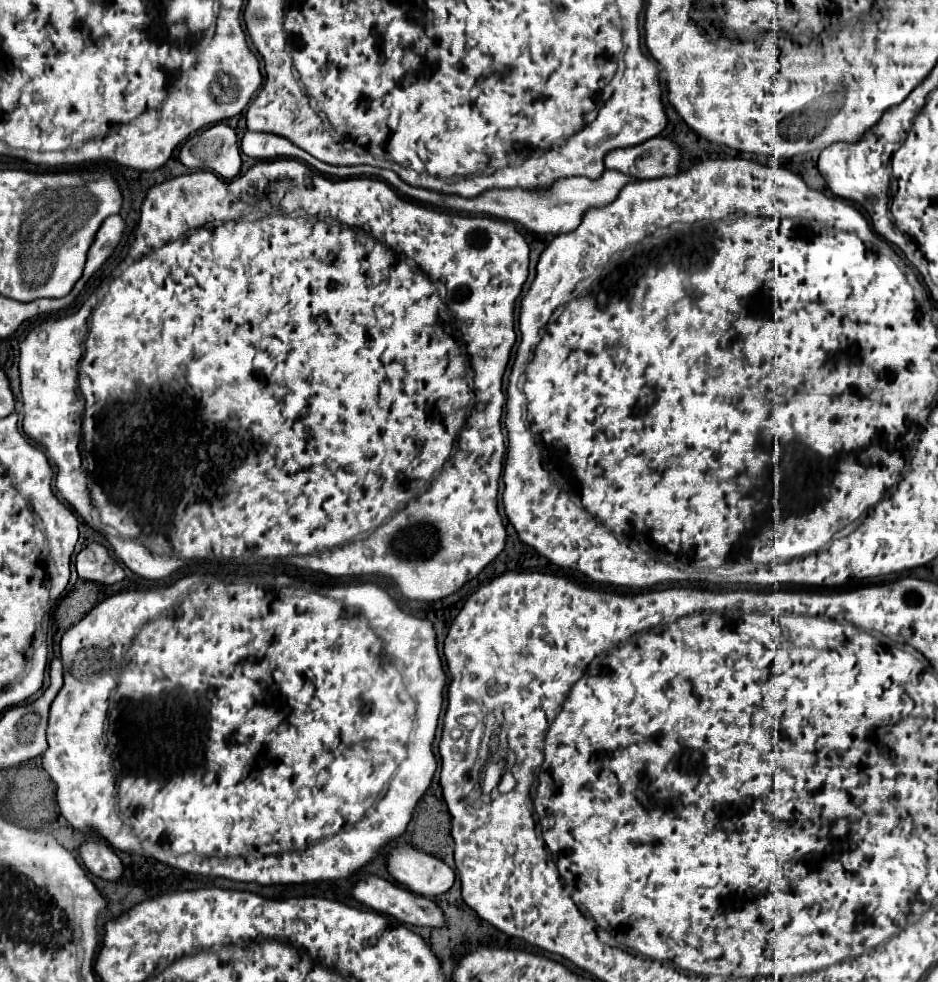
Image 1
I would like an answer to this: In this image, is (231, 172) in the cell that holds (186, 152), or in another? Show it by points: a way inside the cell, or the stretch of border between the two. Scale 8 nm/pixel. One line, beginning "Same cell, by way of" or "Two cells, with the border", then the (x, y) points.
Same cell, by way of (193, 162), (218, 167)

